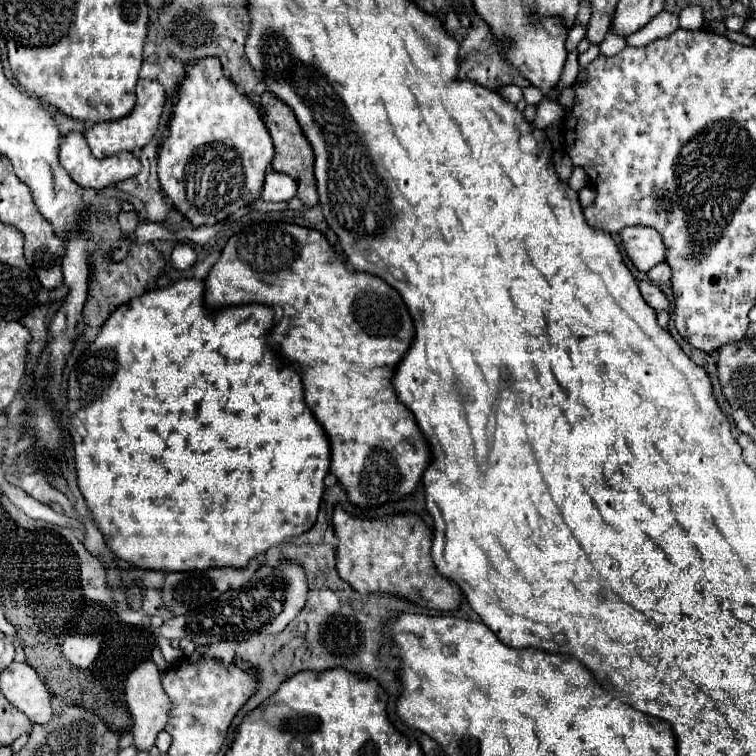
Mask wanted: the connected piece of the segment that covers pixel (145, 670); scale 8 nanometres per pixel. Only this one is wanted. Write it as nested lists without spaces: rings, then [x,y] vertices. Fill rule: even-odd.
[[[144,660],[140,664],[134,666],[134,670],[128,674],[126,678],[126,704],[132,716],[132,732],[134,732],[134,744],[138,750],[150,750],[154,746],[156,734],[160,730],[164,730],[166,722],[168,722],[168,712],[170,712],[170,698],[166,696],[162,682],[160,682],[162,674],[156,668],[156,664],[152,660]]]

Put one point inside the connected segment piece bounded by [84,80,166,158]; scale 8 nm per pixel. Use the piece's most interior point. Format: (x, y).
(132, 132)

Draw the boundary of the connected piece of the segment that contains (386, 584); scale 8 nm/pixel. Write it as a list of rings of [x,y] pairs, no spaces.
[[[336,506],[334,510],[334,532],[338,538],[338,574],[342,580],[346,580],[358,594],[390,594],[390,596],[402,596],[412,604],[418,604],[422,608],[432,610],[448,610],[454,612],[460,606],[462,590],[446,580],[434,566],[430,548],[432,548],[432,530],[422,522],[416,514],[400,514],[400,516],[388,516],[386,520],[360,520],[342,510],[342,506]]]

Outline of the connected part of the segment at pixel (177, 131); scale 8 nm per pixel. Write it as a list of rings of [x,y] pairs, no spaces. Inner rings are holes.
[[[206,58],[206,60],[200,60],[198,64],[190,64],[190,72],[186,72],[186,80],[182,80],[180,84],[180,90],[178,90],[178,102],[174,106],[174,118],[170,122],[170,136],[164,140],[162,148],[160,148],[160,154],[158,154],[158,178],[160,178],[160,186],[162,186],[162,192],[172,200],[174,208],[178,212],[182,212],[190,222],[192,226],[204,226],[204,224],[216,224],[224,218],[228,218],[230,214],[234,214],[238,208],[246,206],[246,204],[252,204],[254,200],[260,198],[260,192],[262,192],[262,186],[264,186],[264,174],[266,174],[266,168],[268,164],[272,162],[272,156],[274,156],[274,146],[272,146],[272,138],[268,134],[268,128],[264,126],[262,122],[262,116],[260,116],[260,110],[254,108],[254,104],[242,96],[236,86],[222,74],[222,66],[218,64],[216,58]]]

